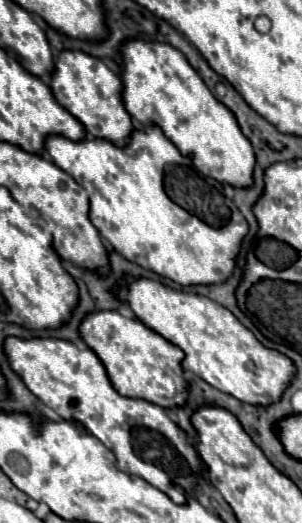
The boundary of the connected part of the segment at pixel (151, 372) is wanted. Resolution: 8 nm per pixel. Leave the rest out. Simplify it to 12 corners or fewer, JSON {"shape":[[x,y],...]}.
{"shape":[[115,310],[79,328],[113,388],[185,406],[183,350]]}

